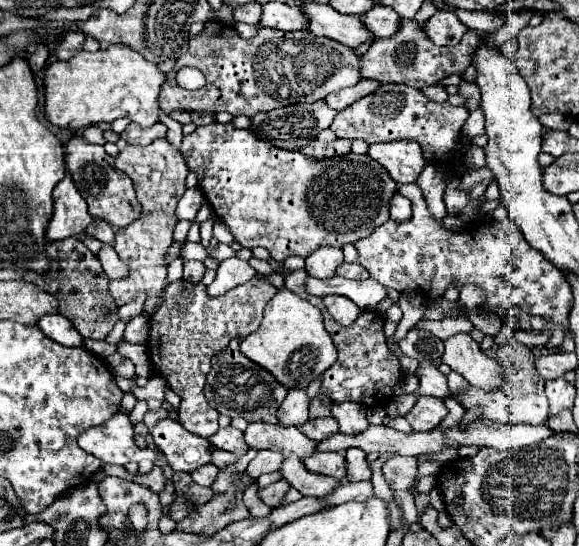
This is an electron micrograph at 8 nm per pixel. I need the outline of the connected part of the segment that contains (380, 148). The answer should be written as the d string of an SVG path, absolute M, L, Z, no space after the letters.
M391 141L369 145L369 155L381 163L393 181L399 185L415 183L427 161L423 161L421 147L415 141Z

